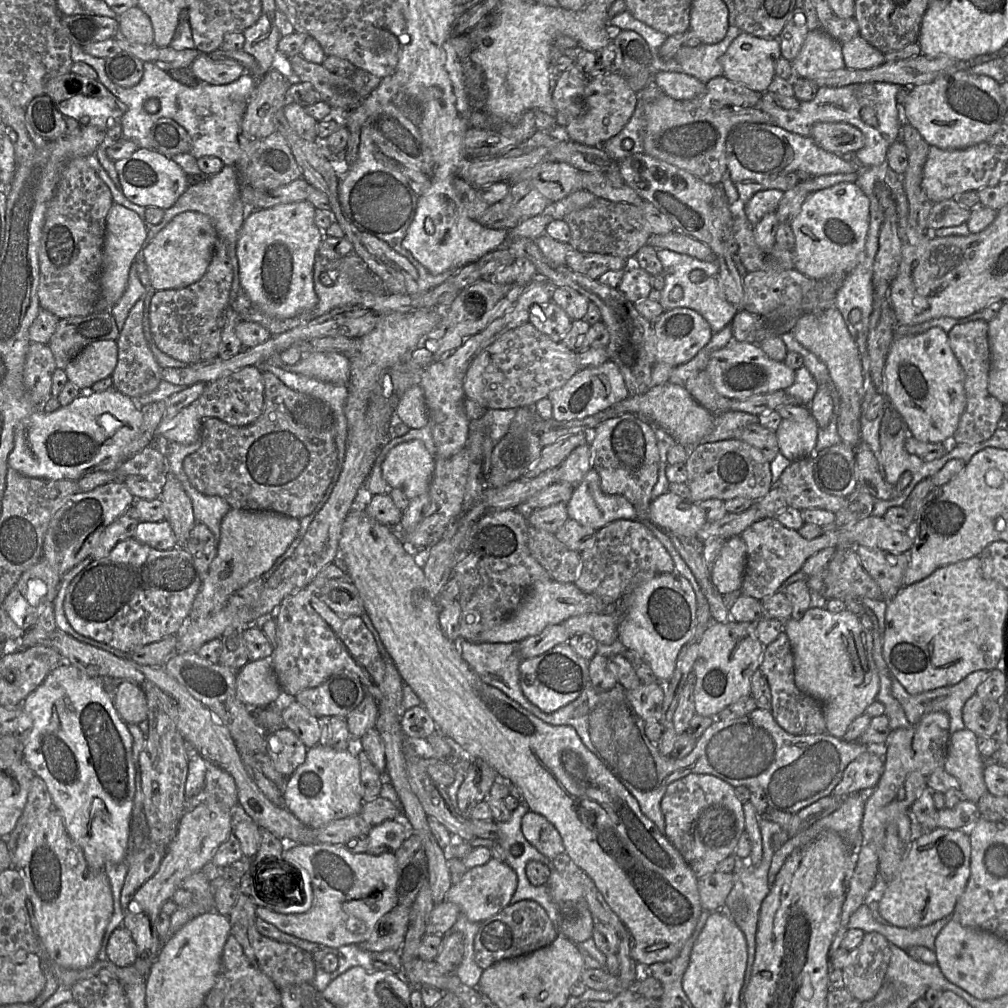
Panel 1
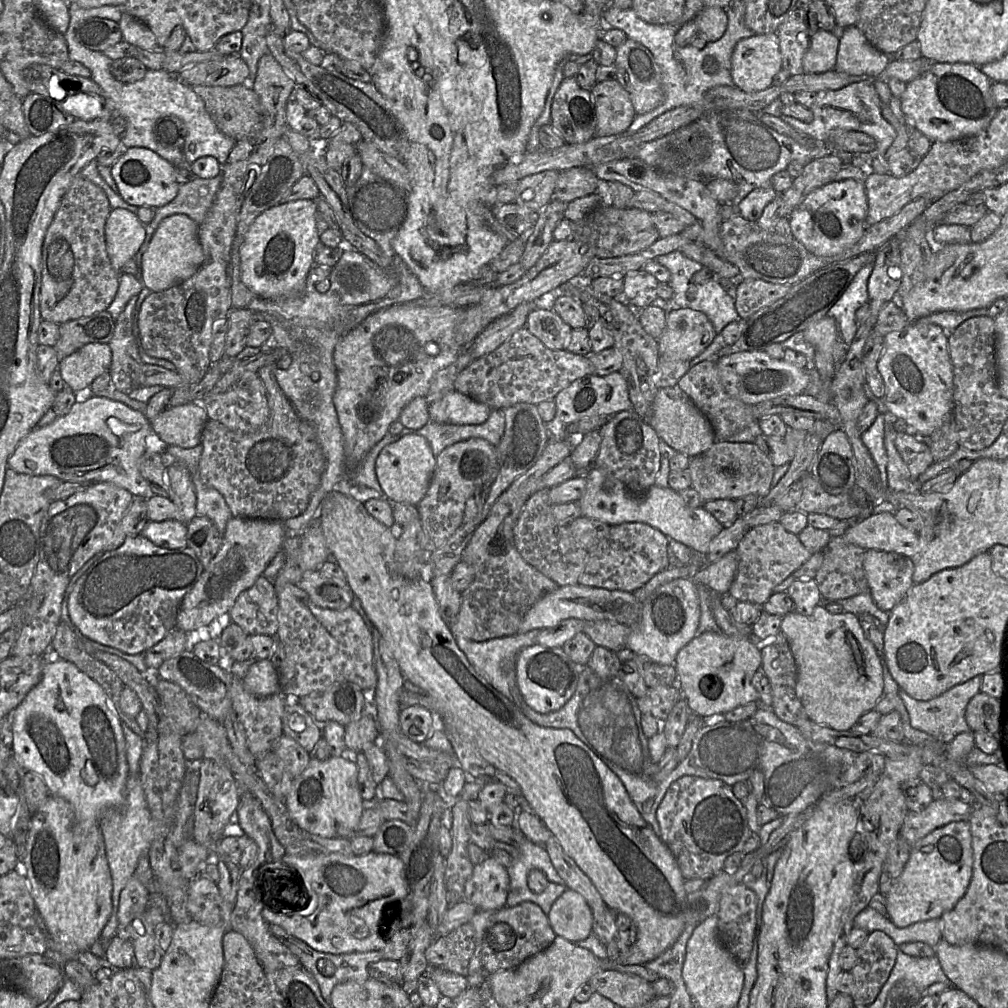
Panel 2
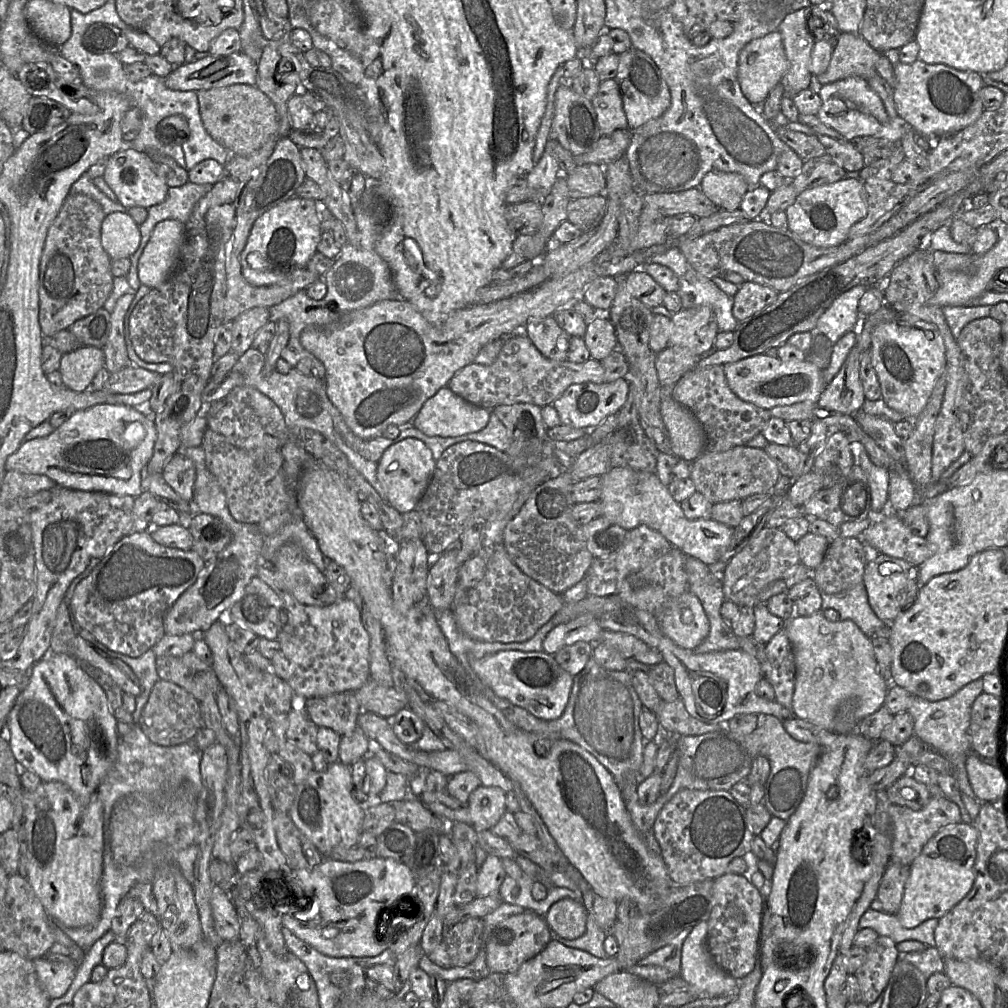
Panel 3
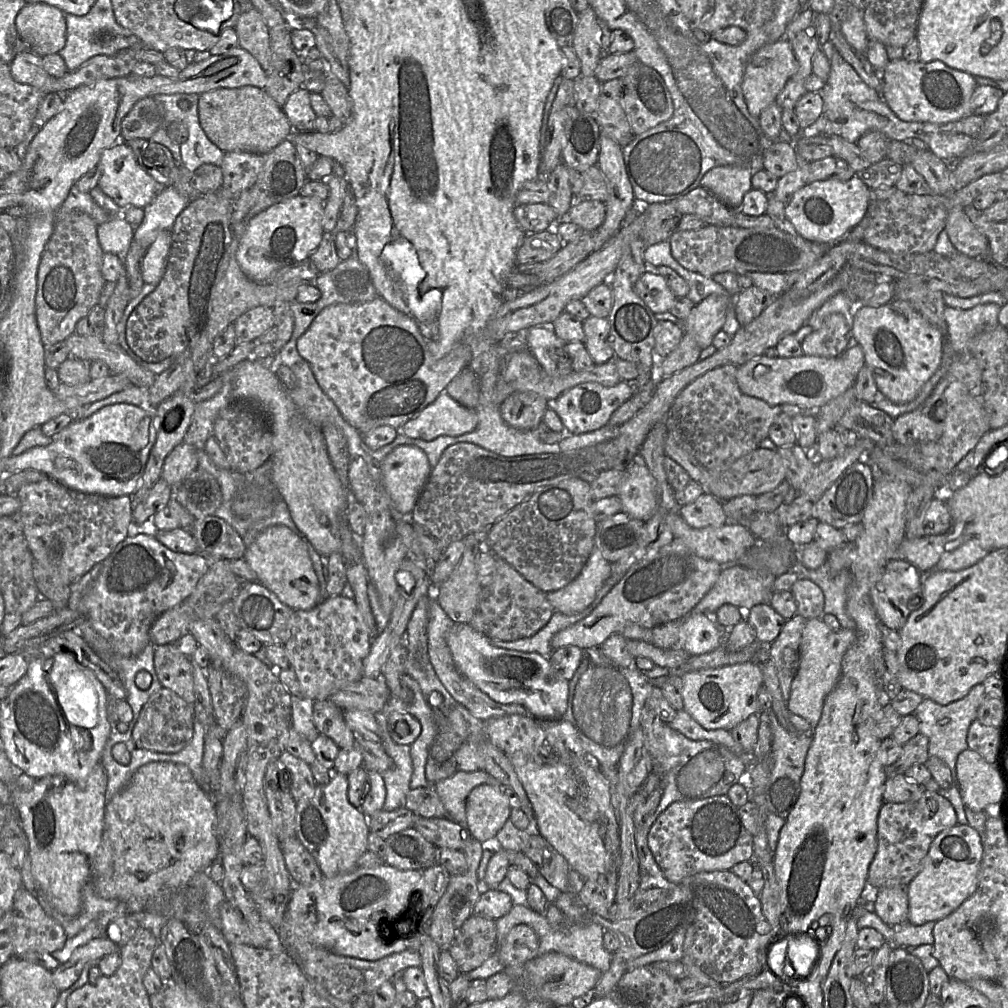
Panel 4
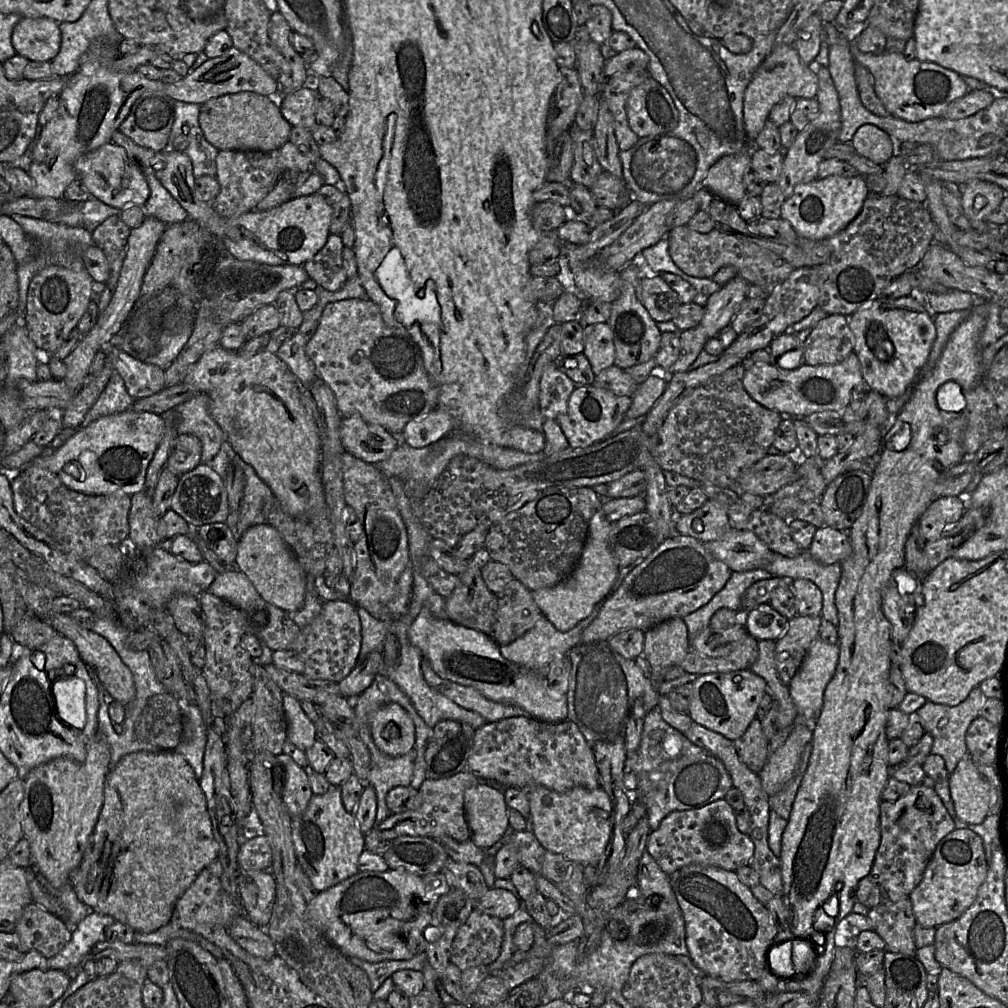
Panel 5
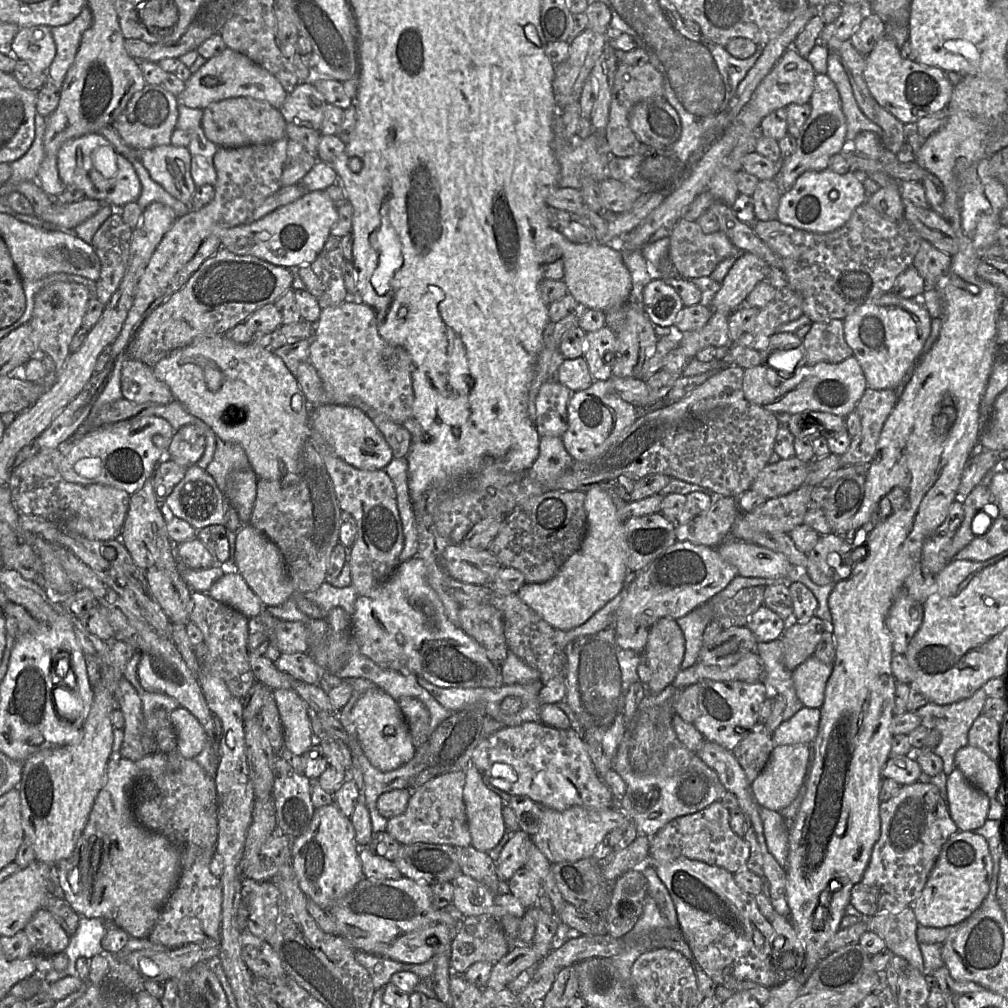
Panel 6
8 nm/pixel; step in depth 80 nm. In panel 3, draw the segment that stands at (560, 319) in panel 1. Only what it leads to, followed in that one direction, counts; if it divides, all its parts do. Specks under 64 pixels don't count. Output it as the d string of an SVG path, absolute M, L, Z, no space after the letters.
M553 316L532 319L525 325L525 333L545 358L557 362L567 360L572 337L558 326Z

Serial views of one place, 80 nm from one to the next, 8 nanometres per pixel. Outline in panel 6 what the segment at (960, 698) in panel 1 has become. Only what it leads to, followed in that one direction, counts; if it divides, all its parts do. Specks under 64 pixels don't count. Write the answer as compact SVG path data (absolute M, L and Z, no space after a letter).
M983 687L979 688L971 697L952 704L940 705L928 702L915 711L922 719L922 725L926 728L937 729L941 734L940 743L933 749L934 753L943 759L943 772L949 776L955 767L956 752L969 745L968 733L976 718L983 714L985 702L988 698Z

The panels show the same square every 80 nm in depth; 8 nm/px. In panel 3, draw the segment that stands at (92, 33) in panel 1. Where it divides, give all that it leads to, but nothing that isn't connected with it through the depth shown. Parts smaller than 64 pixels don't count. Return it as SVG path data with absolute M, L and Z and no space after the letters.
M95 23L85 30L82 36L82 45L92 53L117 54L129 46L129 41L124 32L116 26Z

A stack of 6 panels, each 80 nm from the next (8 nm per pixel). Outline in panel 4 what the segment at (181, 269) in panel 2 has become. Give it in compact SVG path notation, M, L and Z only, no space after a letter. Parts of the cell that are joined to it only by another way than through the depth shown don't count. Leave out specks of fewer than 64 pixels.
M172 229L157 234L141 260L141 274L146 284L157 285L164 275L172 245Z

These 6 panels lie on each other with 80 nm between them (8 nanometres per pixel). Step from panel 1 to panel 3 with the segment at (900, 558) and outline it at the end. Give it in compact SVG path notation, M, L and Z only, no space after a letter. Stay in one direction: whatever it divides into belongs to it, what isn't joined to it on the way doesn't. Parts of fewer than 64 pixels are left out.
M871 552L865 567L863 583L869 603L875 614L885 623L892 623L896 617L915 602L921 584L919 566L879 552Z

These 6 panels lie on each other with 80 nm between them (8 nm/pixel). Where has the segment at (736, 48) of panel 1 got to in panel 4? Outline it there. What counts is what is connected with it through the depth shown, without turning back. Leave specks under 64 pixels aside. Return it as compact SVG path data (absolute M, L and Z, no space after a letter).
M786 38L767 44L755 51L744 71L742 92L749 113L759 118L761 112L776 101L786 82L797 72L798 63L789 41Z

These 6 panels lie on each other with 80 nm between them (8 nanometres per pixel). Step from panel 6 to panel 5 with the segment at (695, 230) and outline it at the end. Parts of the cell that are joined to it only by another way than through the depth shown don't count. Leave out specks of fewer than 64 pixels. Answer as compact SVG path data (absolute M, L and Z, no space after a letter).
M682 225L671 229L666 238L669 242L669 255L673 262L685 274L696 278L711 278L720 268L733 266L747 282L761 287L768 293L796 270L771 250L742 241L716 228L708 233L700 233L687 225Z

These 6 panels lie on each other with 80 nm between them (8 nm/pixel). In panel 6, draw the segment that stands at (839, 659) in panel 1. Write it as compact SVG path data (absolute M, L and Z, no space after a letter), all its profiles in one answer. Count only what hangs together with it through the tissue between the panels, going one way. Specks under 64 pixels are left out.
M813 655L793 671L796 694L803 705L809 708L822 707L833 665L824 663Z

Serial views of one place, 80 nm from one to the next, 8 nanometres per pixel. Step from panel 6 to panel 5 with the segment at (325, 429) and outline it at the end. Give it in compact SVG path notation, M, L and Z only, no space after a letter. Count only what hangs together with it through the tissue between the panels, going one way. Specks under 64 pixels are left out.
M358 415L343 416L340 433L345 451L369 464L377 464L386 460L397 447L397 441L392 433L381 425L364 421Z

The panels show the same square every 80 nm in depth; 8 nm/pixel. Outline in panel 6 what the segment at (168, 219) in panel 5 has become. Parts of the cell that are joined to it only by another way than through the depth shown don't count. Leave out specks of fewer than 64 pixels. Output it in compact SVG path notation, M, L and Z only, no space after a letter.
M137 157L126 158L132 163L141 182L141 194L136 202L143 210L153 202L160 202L171 207L179 217L186 215L191 210L189 206L173 197L155 182Z

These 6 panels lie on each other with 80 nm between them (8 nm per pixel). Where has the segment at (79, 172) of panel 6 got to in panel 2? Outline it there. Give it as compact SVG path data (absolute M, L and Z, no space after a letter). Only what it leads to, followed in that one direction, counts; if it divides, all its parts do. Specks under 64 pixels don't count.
M126 148L111 166L111 174L117 184L117 193L137 207L159 208L170 203L178 194L180 184L176 181L176 167L147 148Z

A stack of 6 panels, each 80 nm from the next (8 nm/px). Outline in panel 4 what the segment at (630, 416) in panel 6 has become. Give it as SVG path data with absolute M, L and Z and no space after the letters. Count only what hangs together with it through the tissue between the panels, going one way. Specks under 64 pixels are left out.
M624 381L612 387L604 387L597 383L582 383L572 387L555 400L547 401L547 407L559 416L564 428L571 435L592 432L608 425L612 413L627 402L633 395L633 388Z

